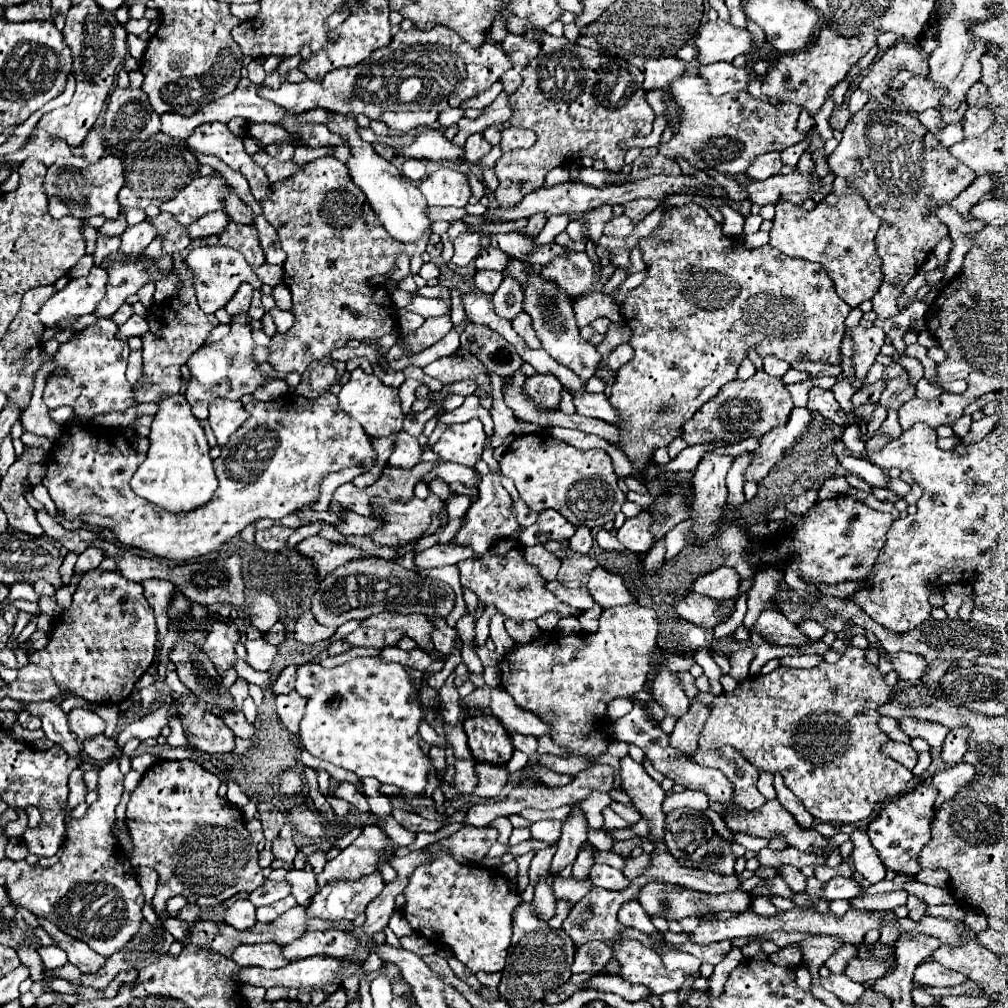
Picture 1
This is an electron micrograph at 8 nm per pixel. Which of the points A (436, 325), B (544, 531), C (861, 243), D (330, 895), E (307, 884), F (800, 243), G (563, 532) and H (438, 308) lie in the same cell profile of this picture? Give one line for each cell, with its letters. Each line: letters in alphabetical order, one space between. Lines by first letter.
A
B G
C F
D
E
H

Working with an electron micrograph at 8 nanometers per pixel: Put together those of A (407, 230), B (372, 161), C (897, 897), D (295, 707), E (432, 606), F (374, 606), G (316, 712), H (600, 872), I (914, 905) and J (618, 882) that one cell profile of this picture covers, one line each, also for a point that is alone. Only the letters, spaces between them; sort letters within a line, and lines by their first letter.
A B
C
D
E F
G
H J
I

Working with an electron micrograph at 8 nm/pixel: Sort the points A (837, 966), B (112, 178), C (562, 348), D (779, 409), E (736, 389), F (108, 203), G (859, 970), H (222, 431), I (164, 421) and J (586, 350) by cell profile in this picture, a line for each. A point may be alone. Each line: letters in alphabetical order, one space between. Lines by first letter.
A
B F
C J
D E
G
H
I

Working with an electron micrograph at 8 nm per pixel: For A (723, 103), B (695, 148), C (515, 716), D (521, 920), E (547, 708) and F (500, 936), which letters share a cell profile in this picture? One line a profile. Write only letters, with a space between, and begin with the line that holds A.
A B
C
D
E
F

